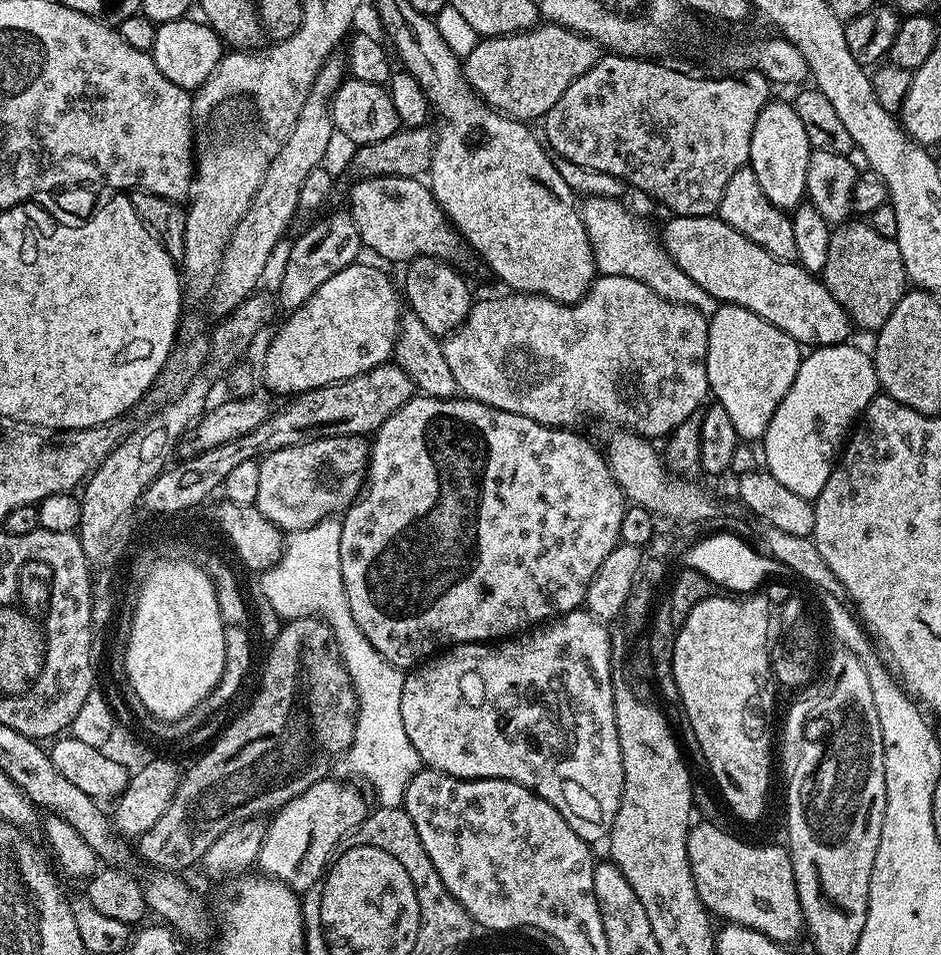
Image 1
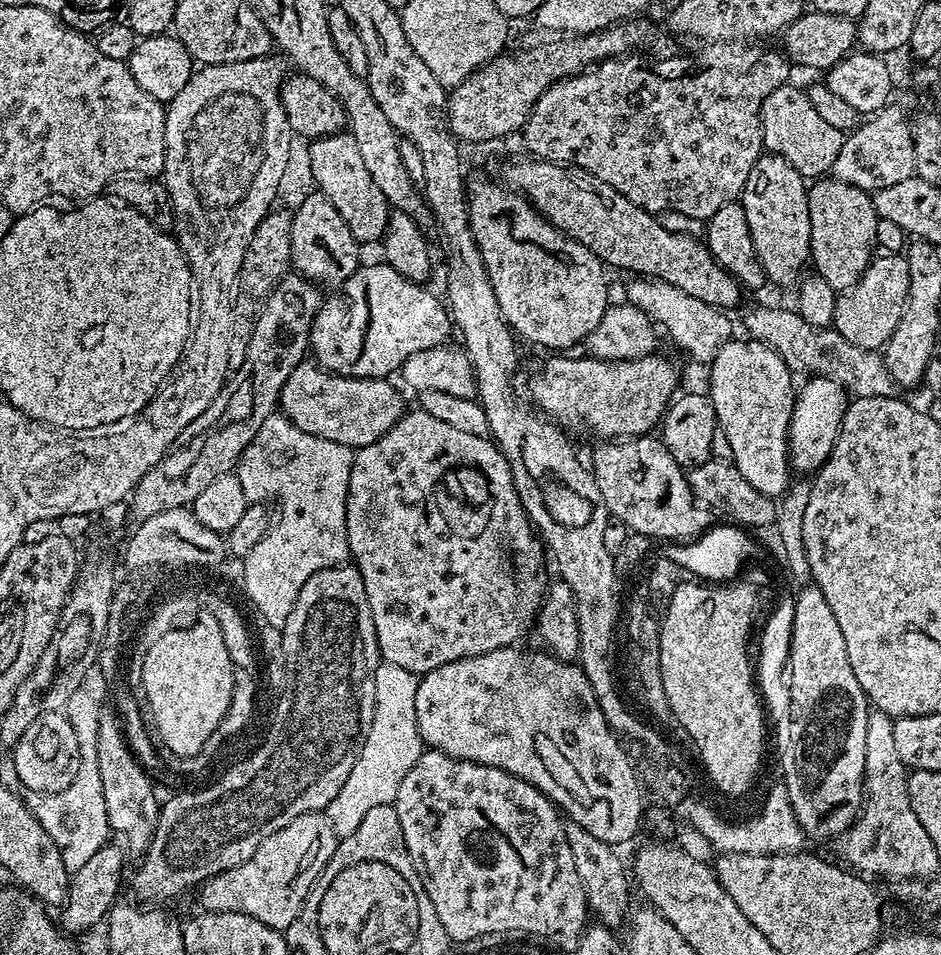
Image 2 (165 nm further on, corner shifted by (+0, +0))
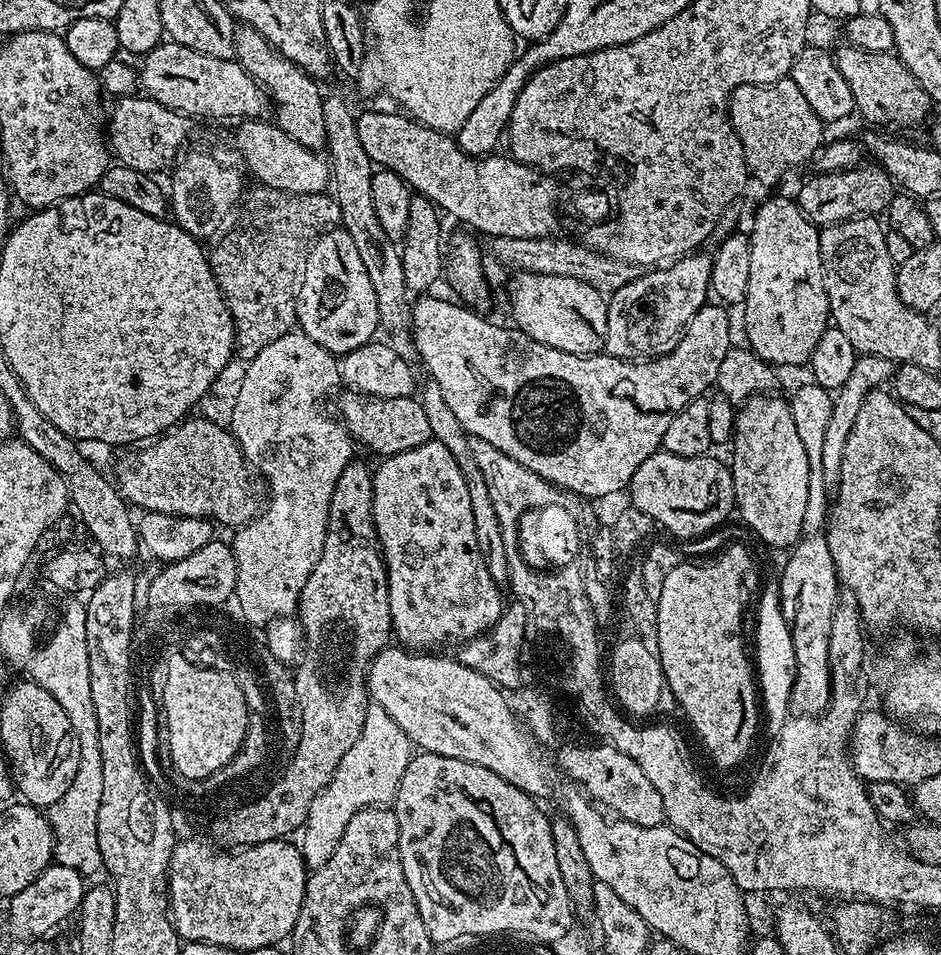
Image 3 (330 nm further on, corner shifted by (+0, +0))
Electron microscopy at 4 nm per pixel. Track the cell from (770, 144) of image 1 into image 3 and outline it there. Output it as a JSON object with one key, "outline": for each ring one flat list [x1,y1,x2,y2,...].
{"outline":[[795,199,792,200,768,200,756,212,756,217,752,220,752,232,750,231,750,286,746,290,746,298,742,305,744,311,744,332,748,335,746,340,747,347,751,348,756,355,773,366,781,366,780,364,804,364,807,365,814,354,814,346,818,346,818,338,822,338,822,334,830,326,830,317,828,314,828,299,826,298,826,290,824,289,824,275,822,274,822,254,820,253,820,228,813,224,804,211,800,209,799,203]]}

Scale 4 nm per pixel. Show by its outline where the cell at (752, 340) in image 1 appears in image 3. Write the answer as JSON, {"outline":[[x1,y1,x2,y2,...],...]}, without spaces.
{"outline":[[776,394,751,396,739,405,736,414,736,431,730,441,732,460,730,471,736,495,735,507,738,516,752,527,752,532,760,540,765,540,772,548,791,549,803,533,803,519,806,513,807,487,810,466,807,464,806,449,798,438,793,415,787,399,779,400]]}

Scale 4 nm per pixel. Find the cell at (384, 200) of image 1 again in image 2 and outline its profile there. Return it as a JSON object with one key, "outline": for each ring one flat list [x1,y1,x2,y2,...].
{"outline":[[345,130,333,136,317,136,308,148,308,168,312,171,315,187,330,202,334,202,334,210,342,214,350,234,361,245,367,246,371,240,379,241,388,229,390,205,387,198,378,190,374,178,366,172,362,162,362,154,358,151,358,142,354,142,352,133]]}

